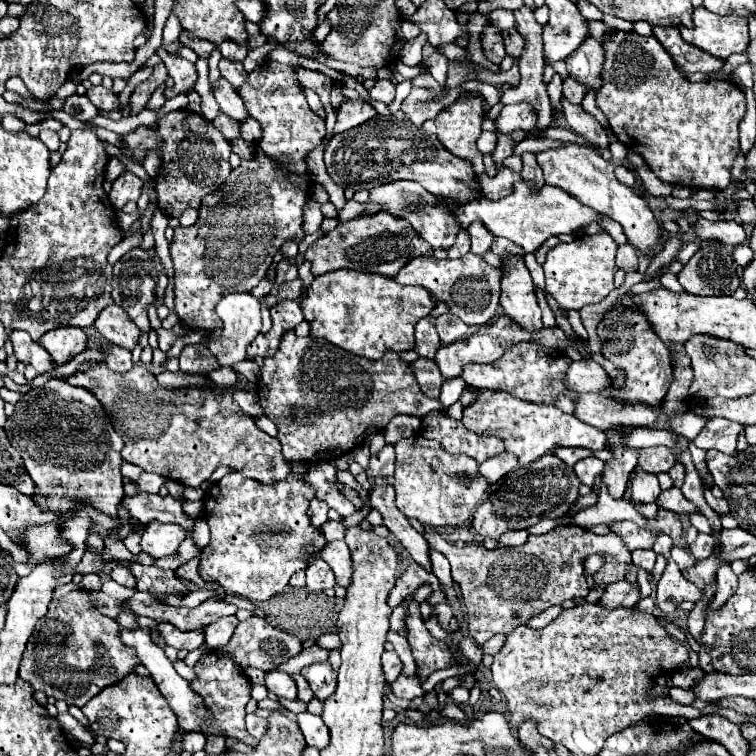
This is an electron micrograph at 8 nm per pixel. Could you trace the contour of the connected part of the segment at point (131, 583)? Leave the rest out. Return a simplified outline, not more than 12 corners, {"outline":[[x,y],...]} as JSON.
{"outline":[[122,565],[112,569],[112,579],[124,587],[136,587],[134,575]]}

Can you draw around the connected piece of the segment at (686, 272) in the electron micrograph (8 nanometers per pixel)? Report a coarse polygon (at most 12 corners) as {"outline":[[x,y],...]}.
{"outline":[[722,243],[700,249],[678,273],[692,295],[732,295],[740,287]]}

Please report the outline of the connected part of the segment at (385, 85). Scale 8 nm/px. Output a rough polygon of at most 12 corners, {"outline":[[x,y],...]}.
{"outline":[[376,79],[370,89],[374,101],[392,103],[394,83],[388,79]]}

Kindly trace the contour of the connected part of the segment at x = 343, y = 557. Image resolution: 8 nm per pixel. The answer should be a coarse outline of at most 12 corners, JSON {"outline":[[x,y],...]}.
{"outline":[[330,541],[320,551],[336,575],[336,583],[350,585],[352,559],[344,541]]}

